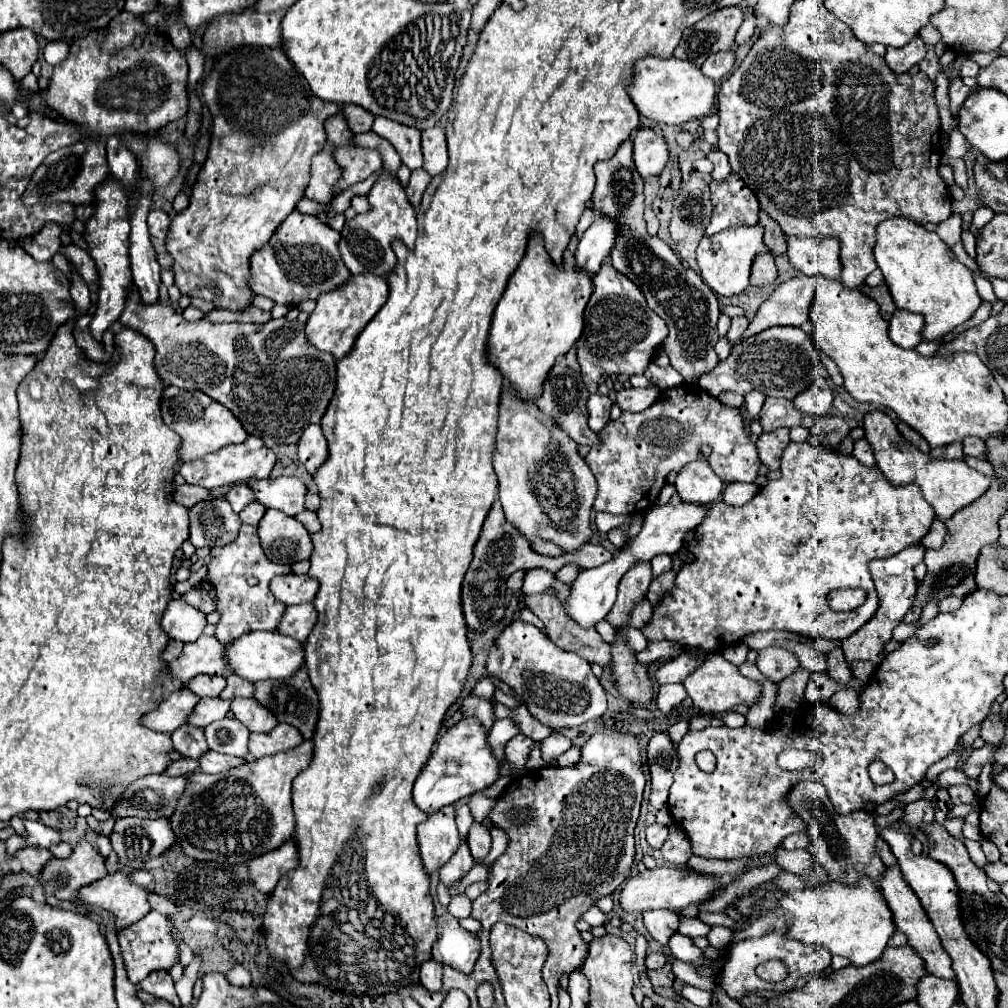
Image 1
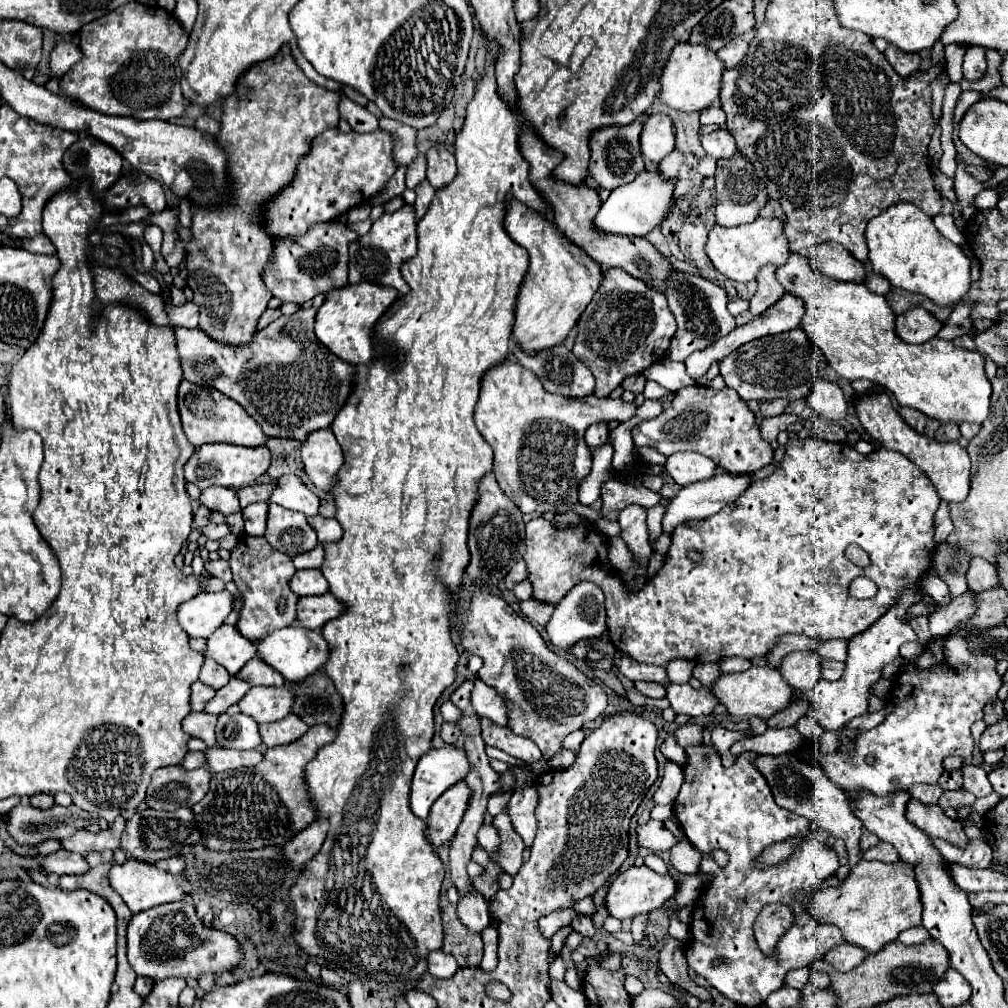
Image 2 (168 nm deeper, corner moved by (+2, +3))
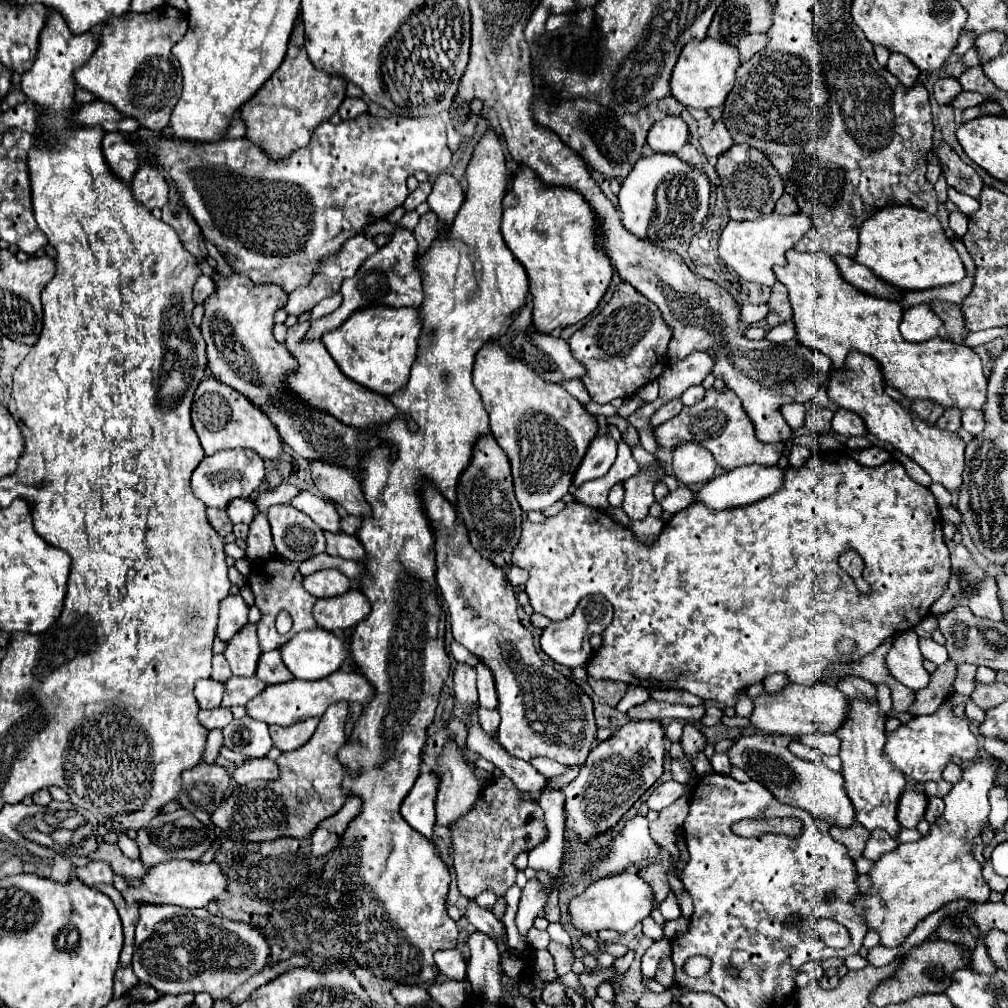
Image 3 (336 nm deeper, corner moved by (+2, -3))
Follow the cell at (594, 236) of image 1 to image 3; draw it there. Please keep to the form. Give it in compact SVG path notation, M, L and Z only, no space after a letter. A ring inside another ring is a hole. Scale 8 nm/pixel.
M652 154L638 160L632 172L622 180L618 194L620 222L636 238L648 238L652 220L658 226L658 238L684 234L686 230L698 226L708 216L710 184L708 178L694 170L690 164L682 162L676 154ZM664 232L664 234L662 234Z

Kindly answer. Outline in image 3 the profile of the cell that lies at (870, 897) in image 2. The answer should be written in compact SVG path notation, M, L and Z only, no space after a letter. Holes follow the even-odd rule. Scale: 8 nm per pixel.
M978 756L964 770L962 780L954 784L950 794L944 798L946 826L934 824L930 834L922 840L900 844L894 852L878 858L872 864L868 872L870 888L854 898L854 906L862 908L866 928L878 932L882 946L900 946L920 920L942 908L946 902L960 898L988 902L992 890L982 876L980 864L972 856L972 844L988 820L988 790L994 784L994 776L994 758Z

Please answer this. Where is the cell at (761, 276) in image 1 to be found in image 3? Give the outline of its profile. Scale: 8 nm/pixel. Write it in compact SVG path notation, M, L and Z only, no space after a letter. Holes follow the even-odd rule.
M776 282L772 286L772 296L768 300L768 306L770 306L770 312L766 316L768 326L780 324L780 322L786 322L786 320L792 318L790 302L788 302L788 296L786 296L786 286L782 282Z

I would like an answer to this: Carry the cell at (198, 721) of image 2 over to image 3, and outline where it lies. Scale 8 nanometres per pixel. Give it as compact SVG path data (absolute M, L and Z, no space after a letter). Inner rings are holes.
M214 708L214 710L200 710L198 712L198 722L206 728L206 730L214 730L214 728L224 728L228 722L232 720L232 712L230 708Z

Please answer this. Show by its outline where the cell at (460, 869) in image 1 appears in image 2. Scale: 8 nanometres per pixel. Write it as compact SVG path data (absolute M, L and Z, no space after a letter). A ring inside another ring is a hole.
M476 890L460 896L460 902L458 902L458 918L474 934L482 934L482 930L492 924L490 914L488 914L486 900Z

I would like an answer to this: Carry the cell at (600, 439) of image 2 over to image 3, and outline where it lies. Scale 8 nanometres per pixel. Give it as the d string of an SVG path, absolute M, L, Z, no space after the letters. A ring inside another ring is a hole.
M596 436L588 446L588 452L586 452L582 464L578 466L578 472L574 474L574 484L580 486L588 480L602 478L616 458L616 446L618 444L614 438Z

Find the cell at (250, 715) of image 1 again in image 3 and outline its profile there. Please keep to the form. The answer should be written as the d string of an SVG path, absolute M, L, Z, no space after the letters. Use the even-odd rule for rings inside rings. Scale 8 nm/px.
M334 672L322 680L304 682L304 680L290 680L284 684L268 686L264 692L260 692L250 704L246 704L246 712L254 720L262 720L266 724L278 724L278 726L290 726L296 722L302 722L310 716L322 716L326 708L334 702L346 700L346 702L360 702L366 704L374 696L374 690L366 684L366 680L356 672Z

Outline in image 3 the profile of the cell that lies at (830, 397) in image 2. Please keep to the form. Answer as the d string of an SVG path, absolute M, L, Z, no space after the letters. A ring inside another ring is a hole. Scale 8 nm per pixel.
M838 408L834 412L834 418L832 418L832 430L840 436L864 436L866 434L866 426L862 422L862 418L858 414L854 414L852 410L844 410L844 408Z

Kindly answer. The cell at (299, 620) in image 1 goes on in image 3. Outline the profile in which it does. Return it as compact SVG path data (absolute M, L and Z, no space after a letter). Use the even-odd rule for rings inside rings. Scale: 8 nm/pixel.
M356 588L348 590L342 596L320 598L316 600L312 610L316 624L330 632L356 626L360 620L364 620L364 616L368 616L368 612L370 602Z

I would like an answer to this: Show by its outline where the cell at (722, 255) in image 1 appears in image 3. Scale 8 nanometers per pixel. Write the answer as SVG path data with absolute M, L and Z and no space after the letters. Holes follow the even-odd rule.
M768 214L762 216L754 222L744 220L744 222L728 222L726 228L722 230L720 242L718 242L718 254L720 258L744 280L756 282L756 284L766 284L772 286L776 282L776 274L772 266L786 264L786 250L790 250L800 236L804 236L812 228L812 220L806 214L790 214L790 216L778 216L778 214Z

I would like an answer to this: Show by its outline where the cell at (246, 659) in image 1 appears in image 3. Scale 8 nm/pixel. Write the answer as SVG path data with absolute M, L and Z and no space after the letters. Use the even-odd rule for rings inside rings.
M322 628L298 632L282 646L282 662L298 680L320 680L336 672L346 656L344 642Z

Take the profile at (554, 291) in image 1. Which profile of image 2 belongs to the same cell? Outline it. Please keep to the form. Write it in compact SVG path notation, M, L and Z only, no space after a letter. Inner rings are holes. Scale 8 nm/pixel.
M512 196L506 200L504 230L530 256L530 268L516 302L516 322L512 334L522 350L534 354L560 344L568 336L598 290L602 270L586 252L580 250L580 246L574 246L558 230L558 226L554 226L554 222L546 220L542 214L530 210Z

